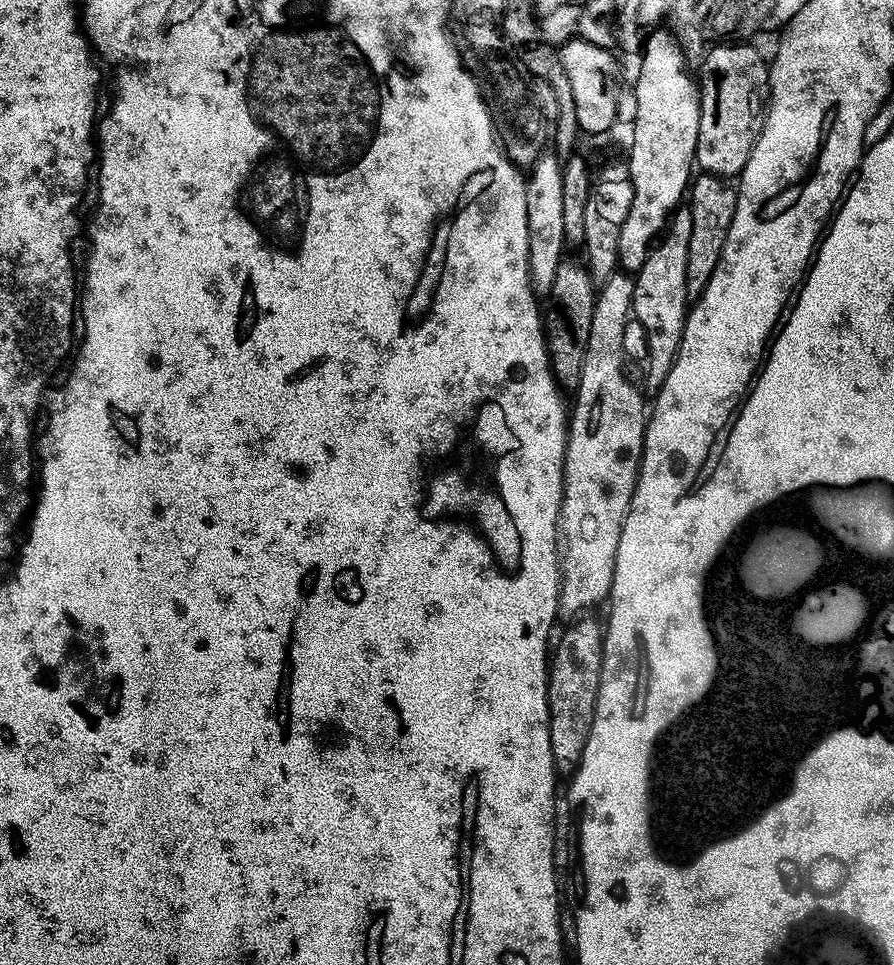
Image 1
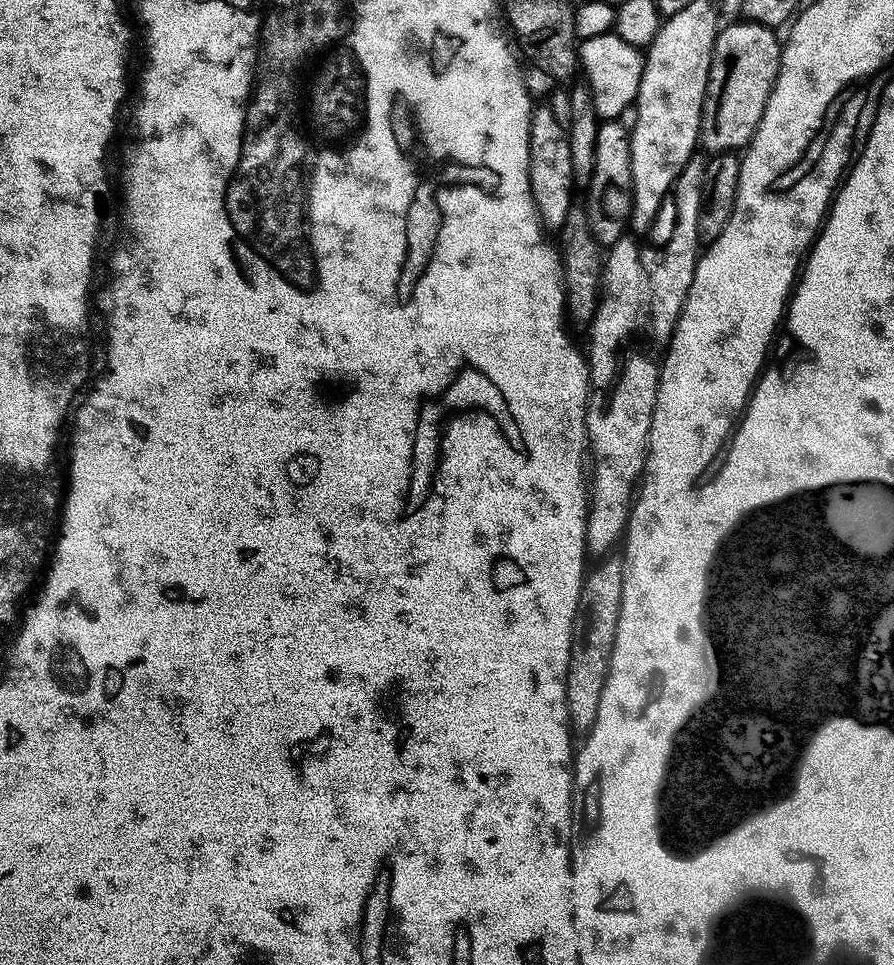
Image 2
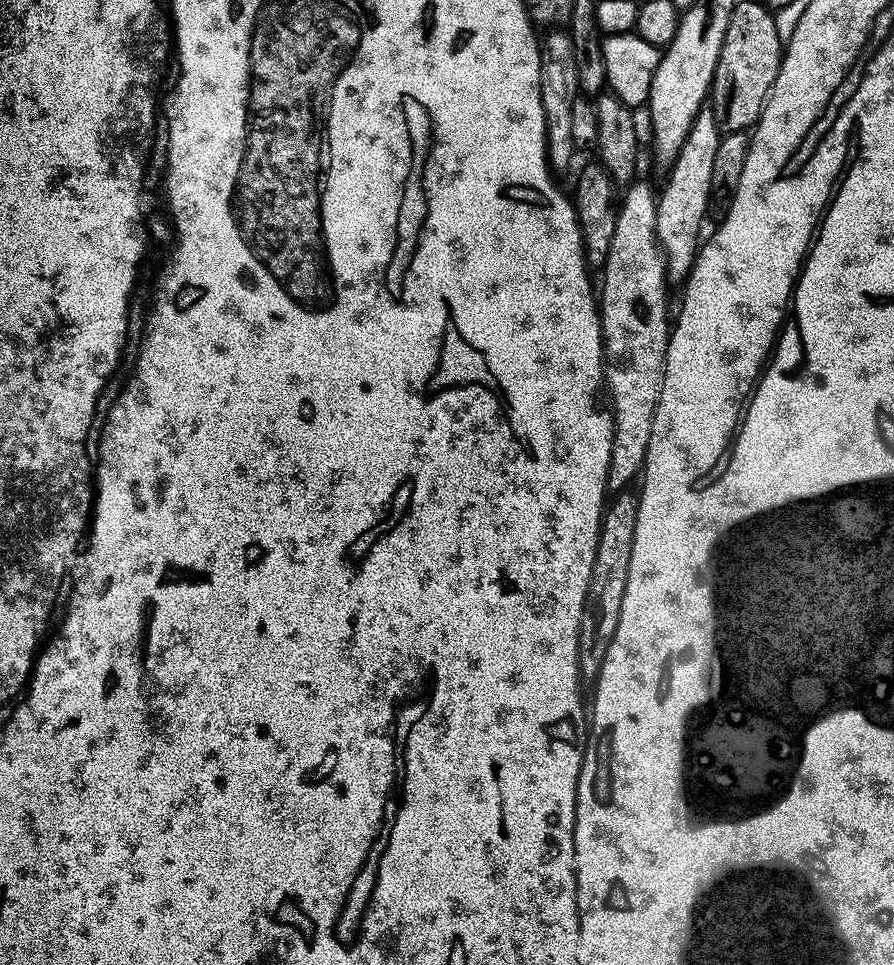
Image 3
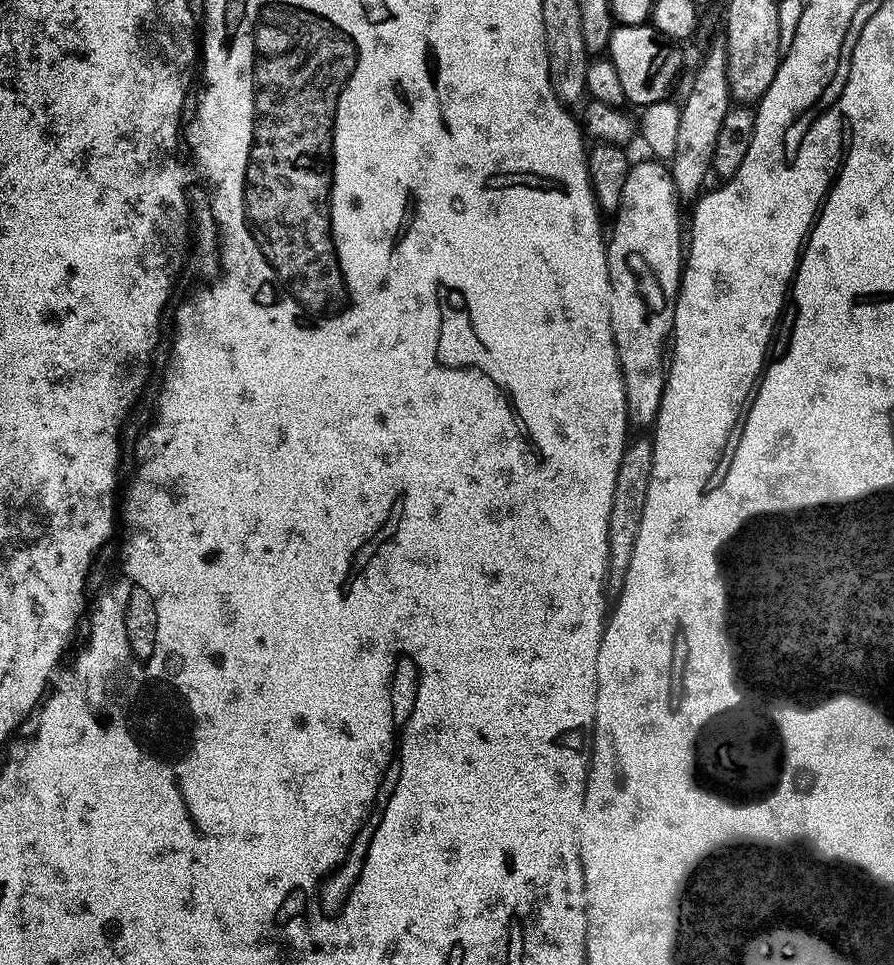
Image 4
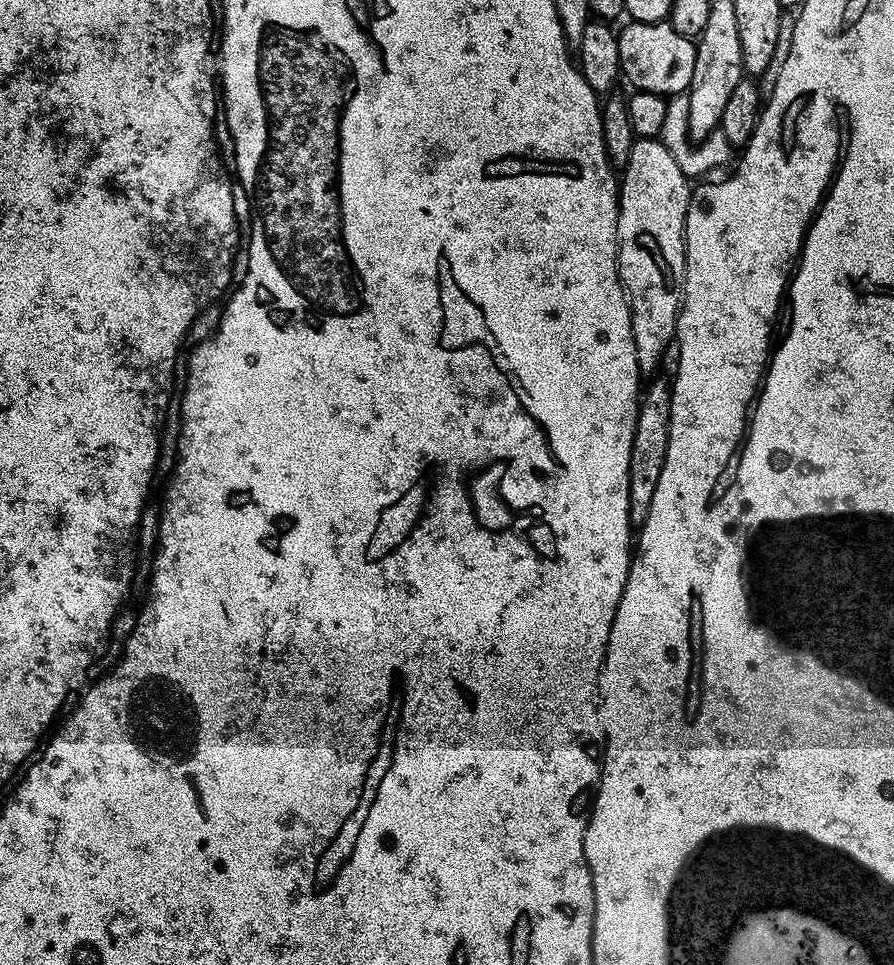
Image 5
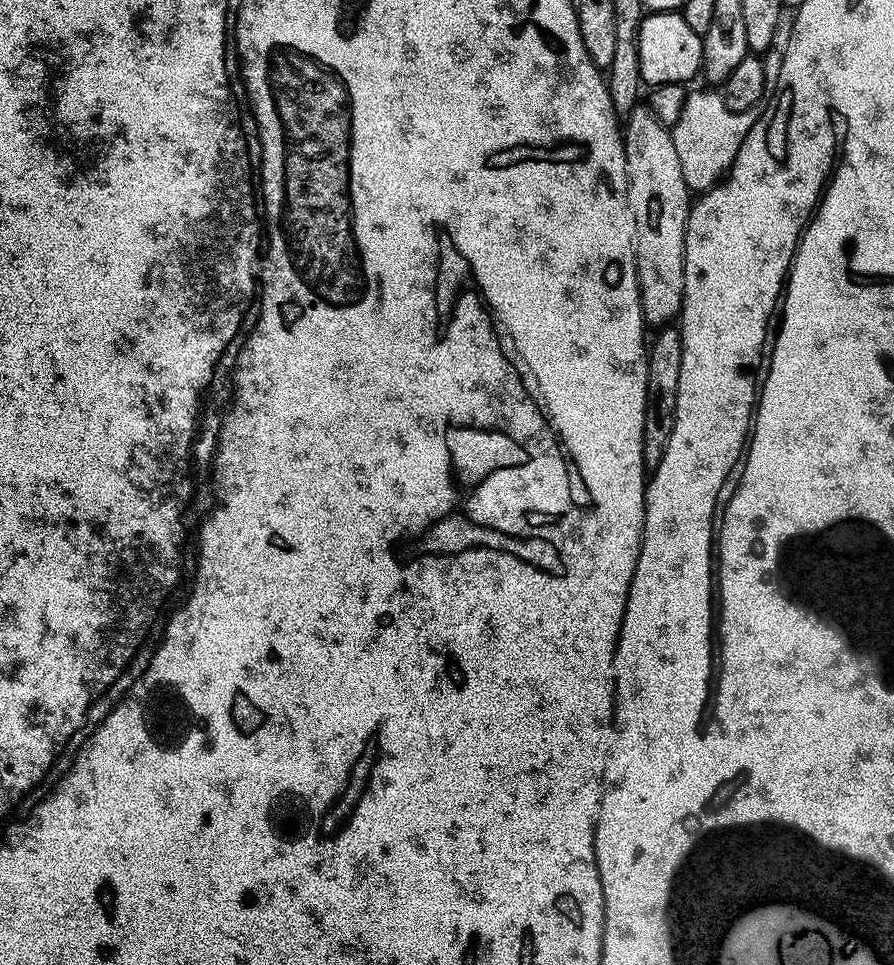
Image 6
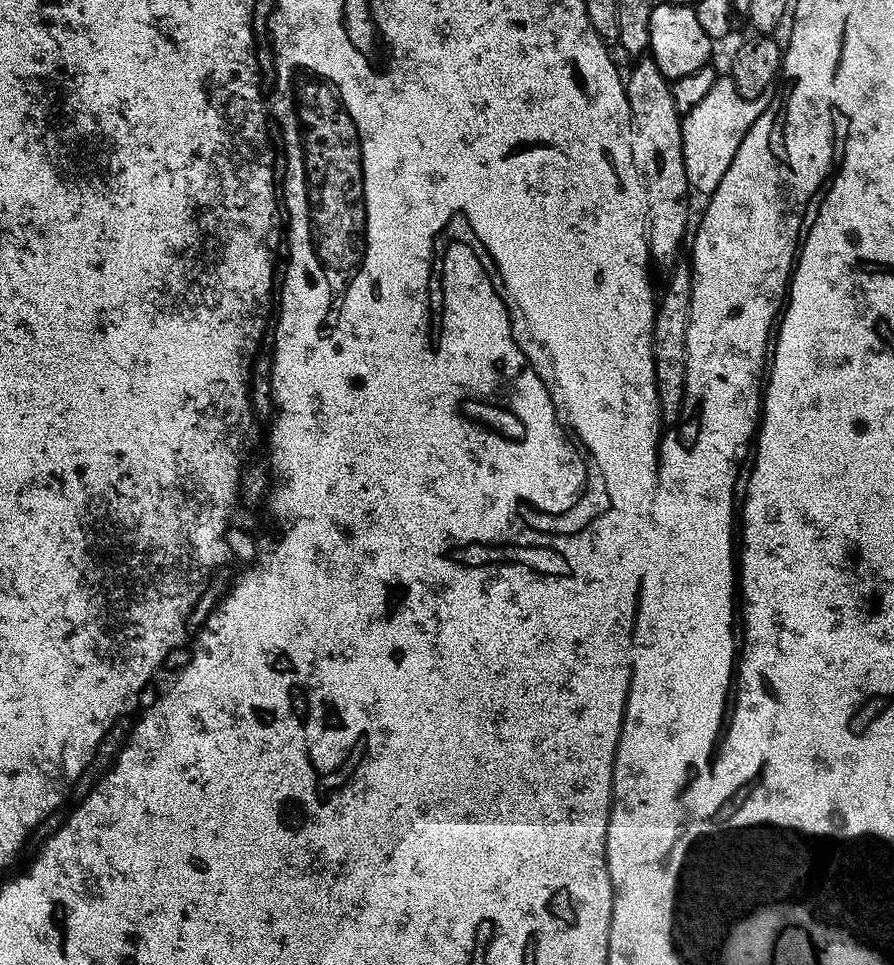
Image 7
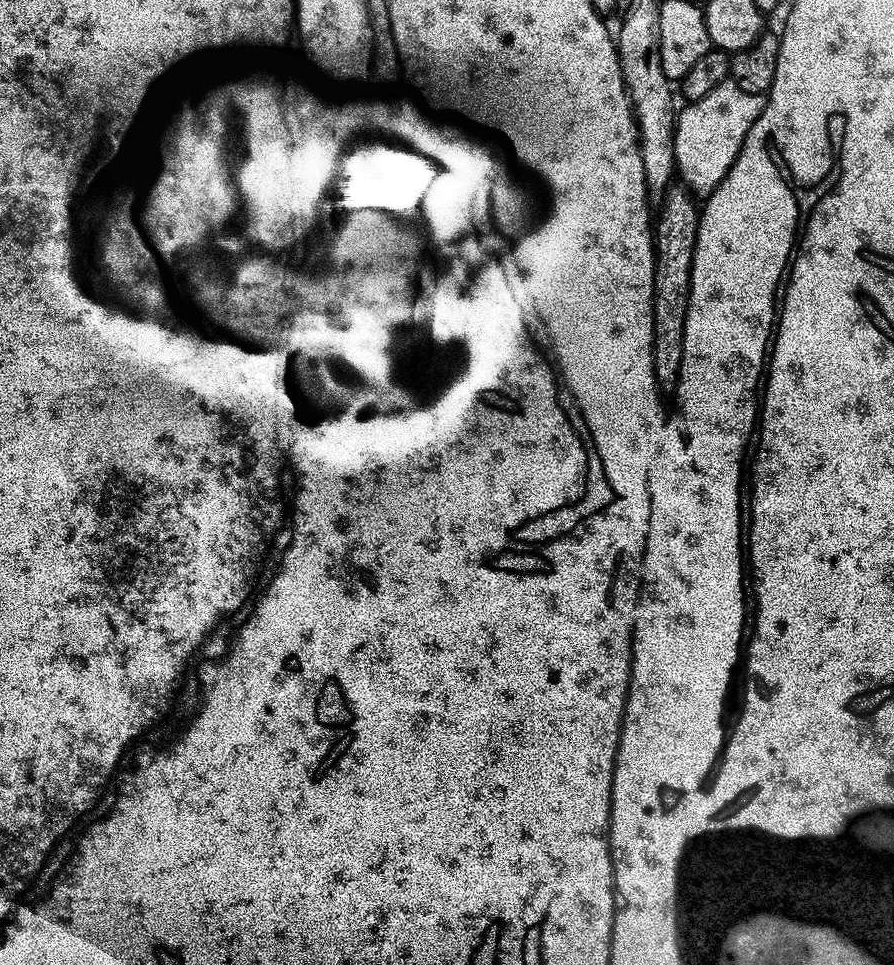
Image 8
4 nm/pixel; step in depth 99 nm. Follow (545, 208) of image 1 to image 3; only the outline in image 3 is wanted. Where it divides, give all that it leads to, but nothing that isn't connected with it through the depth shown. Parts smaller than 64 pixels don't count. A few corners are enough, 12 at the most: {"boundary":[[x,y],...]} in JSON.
{"boundary":[[571,35],[540,40],[540,97],[548,158],[576,148],[570,110],[580,87]]}

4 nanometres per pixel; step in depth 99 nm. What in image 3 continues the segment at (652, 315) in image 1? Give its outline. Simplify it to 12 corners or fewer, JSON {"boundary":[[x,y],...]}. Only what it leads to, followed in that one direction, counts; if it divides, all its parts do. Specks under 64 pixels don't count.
{"boundary":[[701,108],[656,201],[656,241],[676,286],[702,243],[721,135]]}

